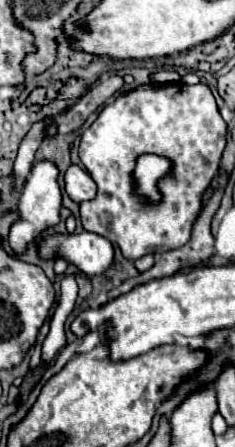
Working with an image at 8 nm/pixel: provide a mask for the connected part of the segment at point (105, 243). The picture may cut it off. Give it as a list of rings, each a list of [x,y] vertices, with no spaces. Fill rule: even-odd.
[[[92,232],[44,236],[40,242],[40,258],[64,256],[70,264],[78,266],[86,276],[98,276],[114,262],[114,246],[104,236]]]

